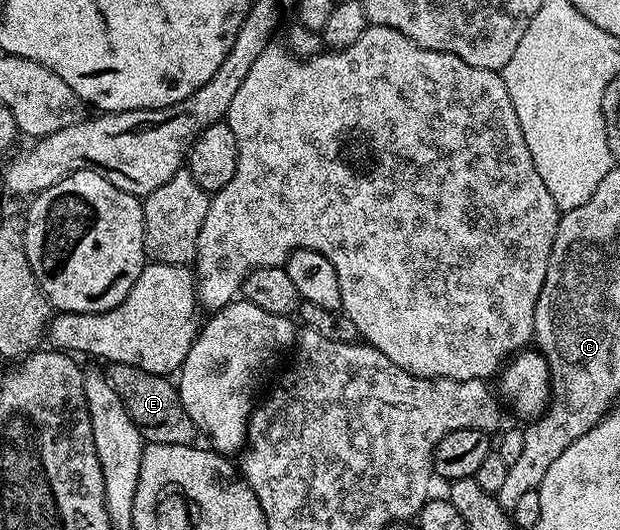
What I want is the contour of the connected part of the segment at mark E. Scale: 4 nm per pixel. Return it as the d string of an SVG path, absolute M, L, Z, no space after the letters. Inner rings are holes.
M112 365L106 376L109 383L118 391L118 399L130 411L130 419L144 436L145 442L153 445L191 445L198 437L198 430L194 419L186 415L186 407L180 402L180 390L172 385L163 373L142 371L138 367L129 365Z

